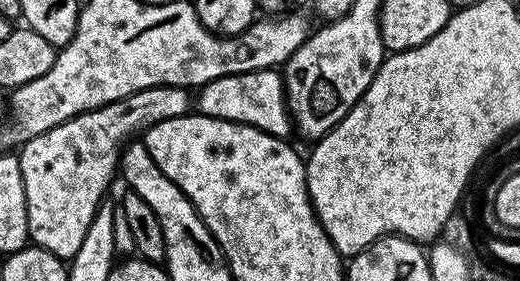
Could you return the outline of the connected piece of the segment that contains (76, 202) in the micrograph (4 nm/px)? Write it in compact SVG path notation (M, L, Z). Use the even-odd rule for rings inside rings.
M161 85L81 113L25 142L17 159L24 179L30 241L57 257L74 257L76 251L80 251L80 243L99 205L107 196L110 180L119 172L120 158L127 142L151 125L170 117L187 116L191 109L189 88Z

